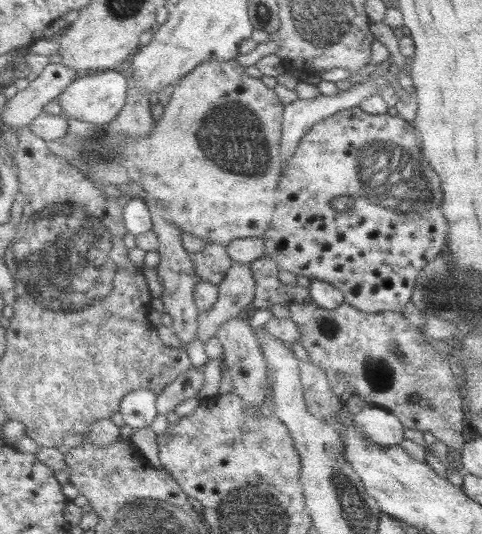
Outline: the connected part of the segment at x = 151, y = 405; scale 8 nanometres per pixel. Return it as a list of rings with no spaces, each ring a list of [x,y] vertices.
[[[146,389],[129,392],[121,402],[121,414],[125,424],[135,431],[151,427],[156,416],[160,414],[157,397],[154,391]]]

